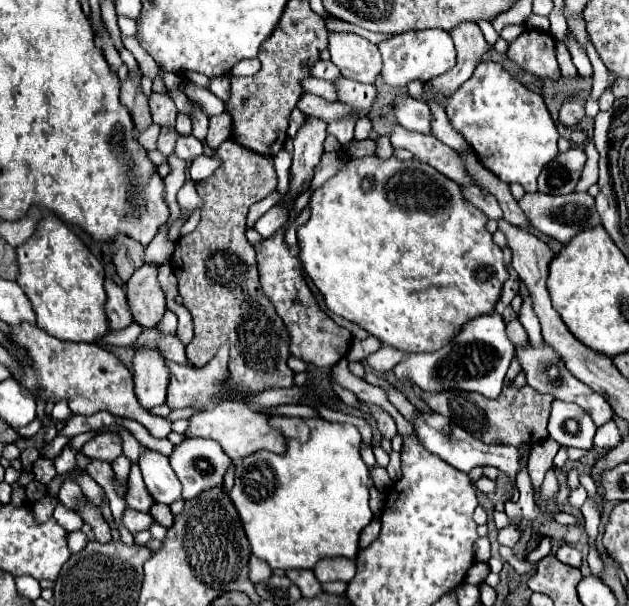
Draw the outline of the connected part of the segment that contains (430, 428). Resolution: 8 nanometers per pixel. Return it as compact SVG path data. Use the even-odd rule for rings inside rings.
M421 414L415 422L415 432L417 432L421 444L429 452L437 454L441 460L455 466L457 470L469 472L475 466L495 466L495 468L503 470L515 482L515 474L519 470L519 458L521 458L521 454L515 446L489 446L489 444L483 444L481 440L467 434L463 428L455 426L451 420L443 418L441 414Z

